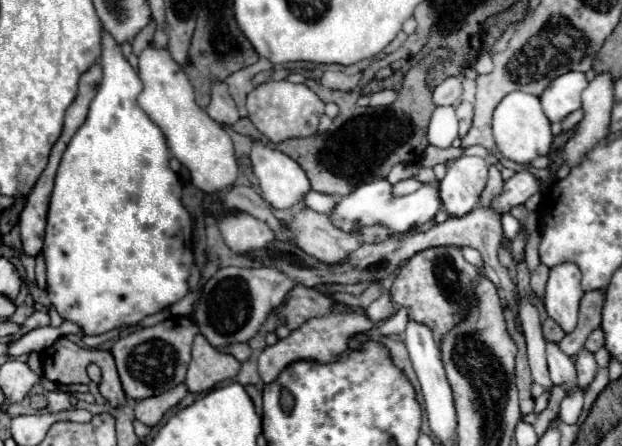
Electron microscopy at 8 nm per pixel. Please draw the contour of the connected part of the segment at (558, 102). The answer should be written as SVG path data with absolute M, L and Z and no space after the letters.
M569 71L555 81L541 95L541 105L551 123L563 121L569 113L581 107L581 93L587 87L587 79L583 73Z

